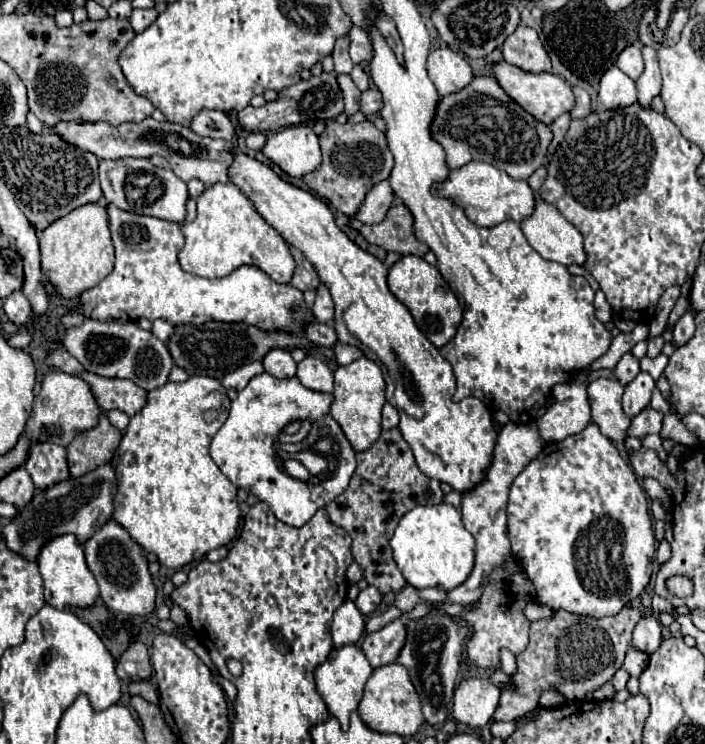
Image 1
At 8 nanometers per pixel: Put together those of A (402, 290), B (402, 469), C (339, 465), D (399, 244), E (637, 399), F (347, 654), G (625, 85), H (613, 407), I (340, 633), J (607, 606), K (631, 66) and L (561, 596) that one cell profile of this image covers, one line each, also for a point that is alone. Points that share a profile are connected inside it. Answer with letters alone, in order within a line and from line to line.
A
B
C
D
E
F
G
H
I
J L
K

